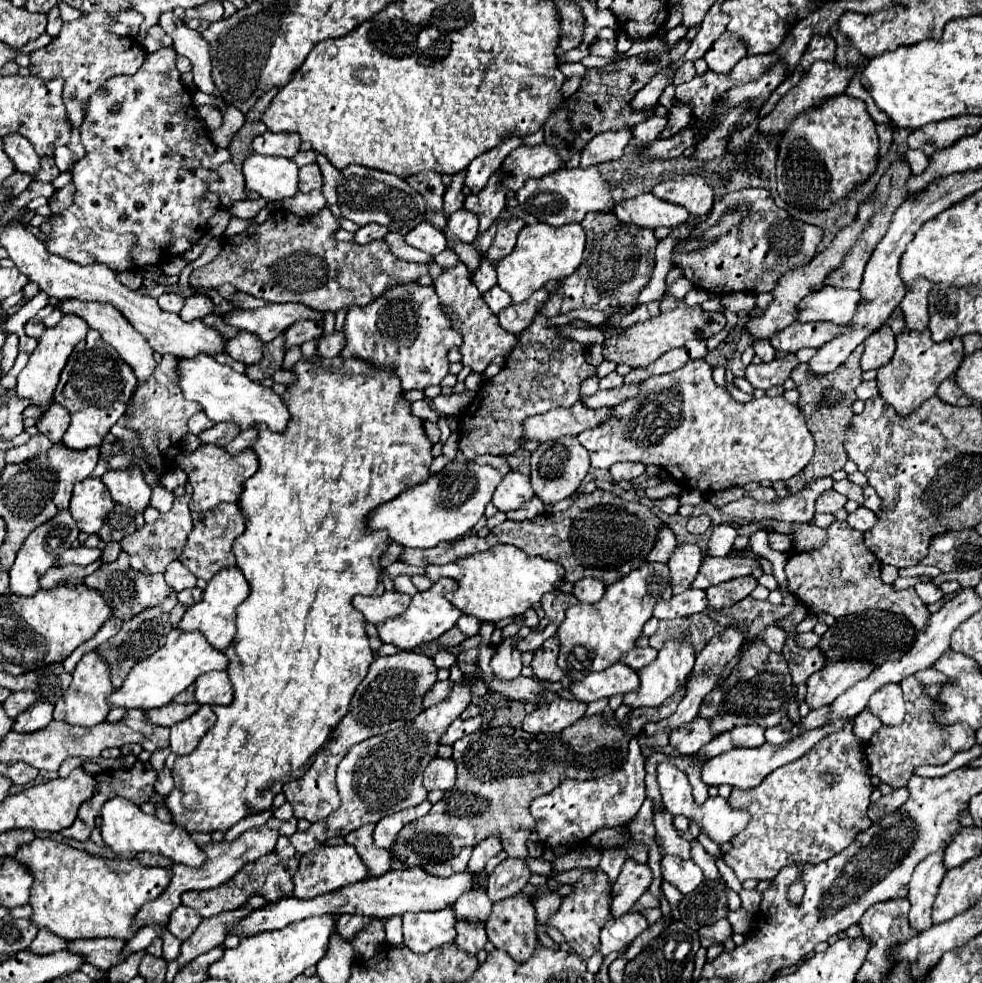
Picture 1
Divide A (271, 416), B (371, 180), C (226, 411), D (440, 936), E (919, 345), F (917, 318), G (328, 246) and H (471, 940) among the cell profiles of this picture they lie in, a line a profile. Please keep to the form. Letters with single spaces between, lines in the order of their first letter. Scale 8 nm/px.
A C
B
D
E
F
G
H

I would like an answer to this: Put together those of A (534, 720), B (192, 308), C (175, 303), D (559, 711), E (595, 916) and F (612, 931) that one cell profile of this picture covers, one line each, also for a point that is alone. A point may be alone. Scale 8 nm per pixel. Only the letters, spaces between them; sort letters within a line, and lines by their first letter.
A D
B
C
E
F

